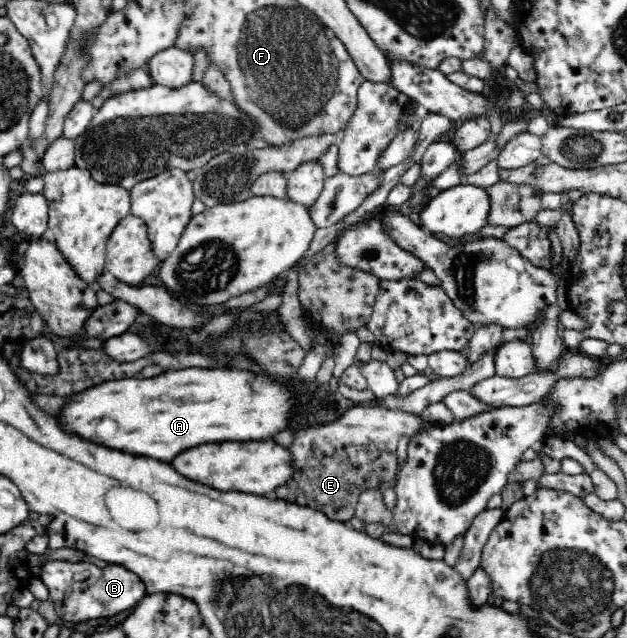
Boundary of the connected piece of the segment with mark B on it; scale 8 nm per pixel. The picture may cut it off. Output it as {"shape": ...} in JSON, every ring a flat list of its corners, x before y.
{"shape":[[49,560,42,565,41,572,37,575,47,586,48,600,53,602,61,621,81,622,113,616,127,608,136,607,147,595,145,583,139,575,113,563,100,568,88,561]]}

